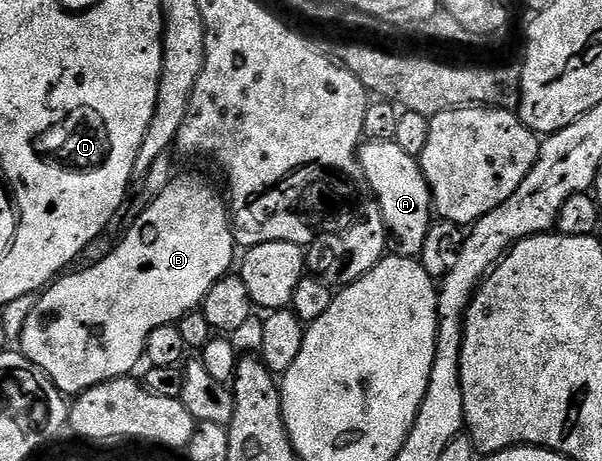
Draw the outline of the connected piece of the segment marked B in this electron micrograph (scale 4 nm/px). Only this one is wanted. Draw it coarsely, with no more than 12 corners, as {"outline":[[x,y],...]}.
{"outline":[[178,173],[121,243],[62,273],[20,353],[66,396],[234,269],[226,199]]}

